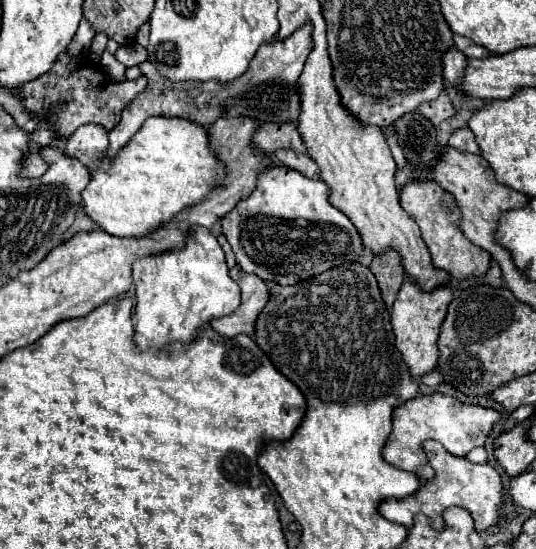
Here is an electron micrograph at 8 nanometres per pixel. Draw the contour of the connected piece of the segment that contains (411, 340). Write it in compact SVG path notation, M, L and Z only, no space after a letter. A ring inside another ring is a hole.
M416 281L402 283L402 289L400 289L394 309L392 309L392 329L396 335L396 347L402 353L404 361L410 367L410 373L414 377L420 377L422 373L436 367L436 361L438 361L436 341L438 341L440 325L446 317L450 301L452 301L450 285L440 285L432 291L424 291L424 289L420 289L420 285L416 285Z

